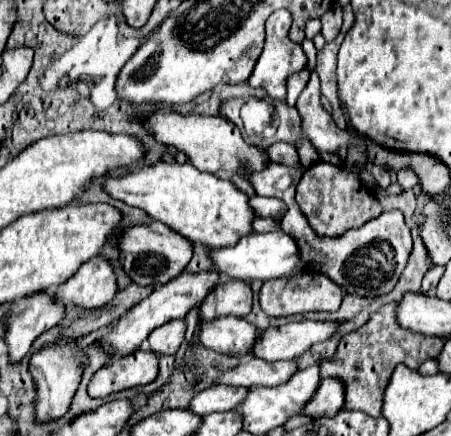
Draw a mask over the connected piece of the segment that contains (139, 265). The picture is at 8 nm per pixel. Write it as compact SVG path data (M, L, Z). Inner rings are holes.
M148 222L142 226L132 226L120 236L120 250L124 252L122 256L122 266L128 272L128 276L142 286L148 284L166 284L168 280L180 276L184 268L188 266L192 258L192 242L168 228L162 222Z

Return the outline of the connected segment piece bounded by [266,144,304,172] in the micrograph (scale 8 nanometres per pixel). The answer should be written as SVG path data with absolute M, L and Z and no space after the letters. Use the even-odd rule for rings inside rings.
M272 144L272 146L266 148L266 152L268 152L272 162L284 164L284 166L296 166L296 168L300 168L304 172L304 166L300 164L296 146L292 146L292 144Z

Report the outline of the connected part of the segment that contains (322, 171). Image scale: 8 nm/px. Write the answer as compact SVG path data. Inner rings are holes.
M318 162L304 172L296 190L296 200L310 226L320 236L340 236L346 230L360 228L364 222L382 214L380 202L372 196L366 184L362 184L352 172L326 162Z

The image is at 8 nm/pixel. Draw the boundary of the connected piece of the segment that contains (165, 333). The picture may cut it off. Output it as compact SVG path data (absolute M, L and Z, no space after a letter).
M170 320L168 324L152 330L148 342L156 354L176 354L180 344L184 342L184 334L186 334L186 322Z

